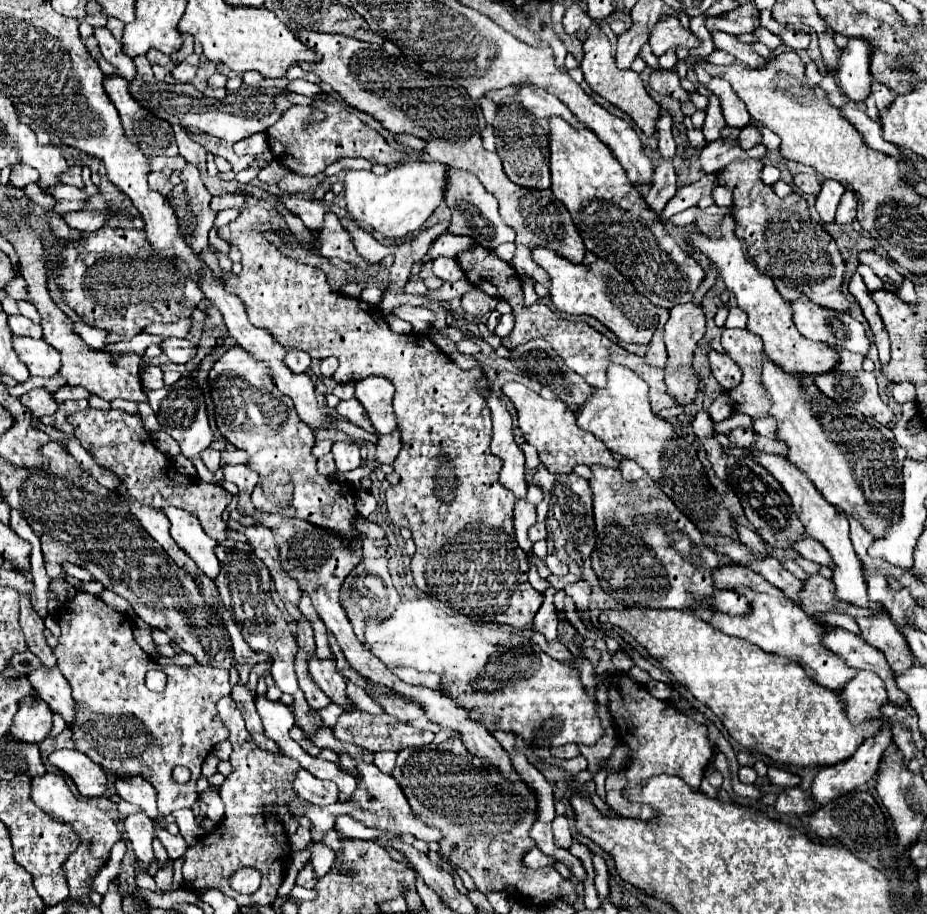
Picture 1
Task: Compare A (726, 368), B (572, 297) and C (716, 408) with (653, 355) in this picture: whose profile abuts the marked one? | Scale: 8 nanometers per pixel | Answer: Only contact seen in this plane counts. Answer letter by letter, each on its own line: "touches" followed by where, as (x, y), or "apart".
A: apart
B: touches (657, 325)
C: apart

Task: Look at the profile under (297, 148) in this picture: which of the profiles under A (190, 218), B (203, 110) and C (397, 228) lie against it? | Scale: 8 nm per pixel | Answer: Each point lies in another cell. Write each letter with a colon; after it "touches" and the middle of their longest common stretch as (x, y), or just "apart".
A: apart
B: touches (278, 120)
C: touches (398, 162)

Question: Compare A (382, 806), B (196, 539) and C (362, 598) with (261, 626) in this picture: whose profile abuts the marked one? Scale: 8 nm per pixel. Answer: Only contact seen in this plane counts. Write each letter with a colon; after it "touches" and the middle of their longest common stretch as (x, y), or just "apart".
A: touches (316, 731)
B: touches (218, 561)
C: apart

